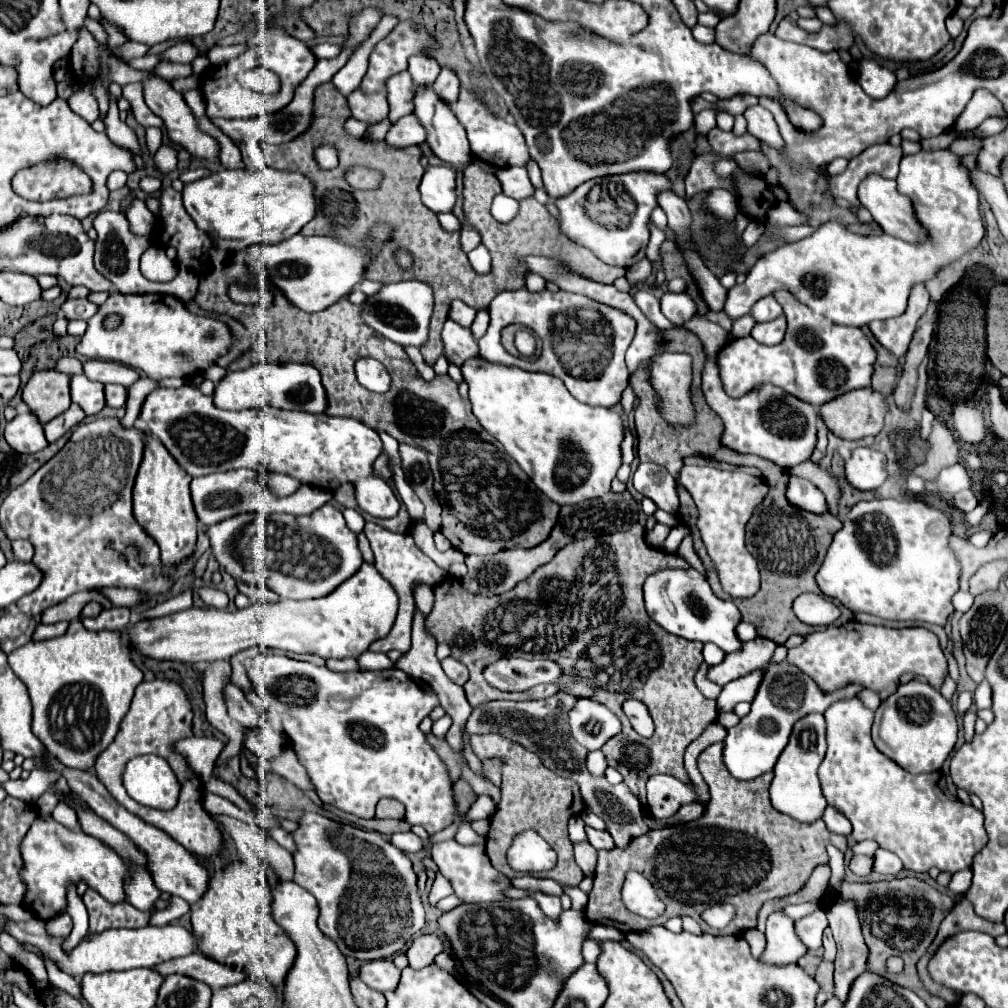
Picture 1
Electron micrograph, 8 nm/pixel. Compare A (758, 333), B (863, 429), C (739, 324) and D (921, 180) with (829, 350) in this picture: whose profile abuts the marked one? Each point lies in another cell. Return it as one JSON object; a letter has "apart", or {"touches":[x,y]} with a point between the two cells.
{"A":{"touches":[775,344]},"B":{"touches":[843,394]},"C":{"touches":[741,337]},"D":{"touches":[816,311]}}

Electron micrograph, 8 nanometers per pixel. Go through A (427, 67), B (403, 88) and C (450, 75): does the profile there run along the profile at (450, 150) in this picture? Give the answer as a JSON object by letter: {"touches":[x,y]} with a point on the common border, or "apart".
{"A":{"touches":[423,84]},"B":{"touches":[411,99]},"C":{"touches":[440,95]}}

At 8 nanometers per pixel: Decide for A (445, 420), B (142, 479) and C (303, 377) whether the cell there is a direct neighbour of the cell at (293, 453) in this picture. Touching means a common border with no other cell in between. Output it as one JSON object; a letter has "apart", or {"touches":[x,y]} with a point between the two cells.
{"A":{"touches":[353,419]},"B":{"touches":[168,452]},"C":{"touches":[262,407]}}

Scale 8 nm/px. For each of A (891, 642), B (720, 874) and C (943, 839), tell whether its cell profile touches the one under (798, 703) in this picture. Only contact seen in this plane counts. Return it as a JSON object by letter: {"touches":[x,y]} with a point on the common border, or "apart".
{"A":{"touches":[816,683]},"B":{"touches":[736,777]},"C":{"touches":[836,701]}}

